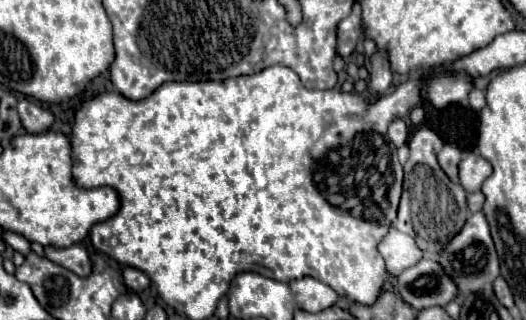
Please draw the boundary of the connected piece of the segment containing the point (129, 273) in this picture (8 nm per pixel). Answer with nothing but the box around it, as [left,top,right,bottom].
[123,268,149,292]

